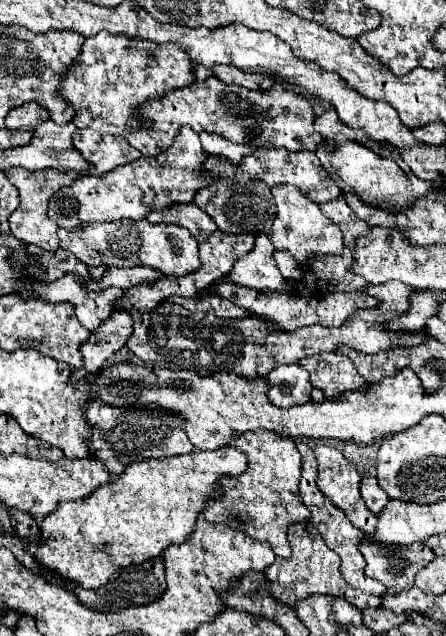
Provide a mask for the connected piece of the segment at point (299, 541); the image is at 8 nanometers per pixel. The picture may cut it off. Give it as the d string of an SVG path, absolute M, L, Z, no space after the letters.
M302 521L302 523L294 523L288 529L288 541L292 545L292 555L290 559L280 559L276 557L276 561L266 569L266 577L272 581L272 595L286 605L294 605L300 597L312 595L312 593L324 593L324 595L332 595L332 597L346 597L350 603L354 603L358 609L372 609L372 607L380 607L382 597L376 595L368 595L362 591L352 589L340 575L340 557L326 547L322 535L318 533L318 529L314 529L314 525L310 521Z

